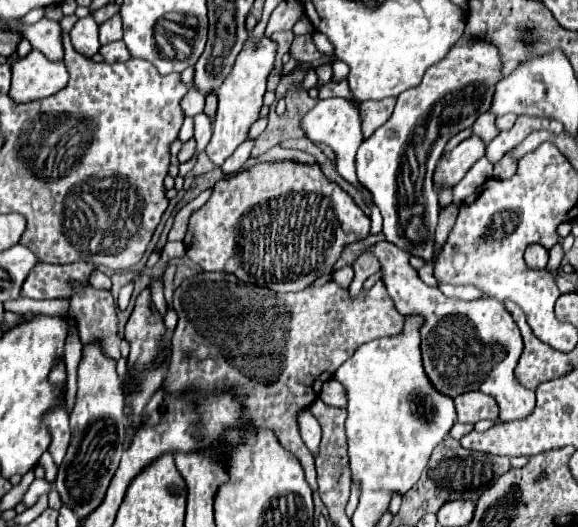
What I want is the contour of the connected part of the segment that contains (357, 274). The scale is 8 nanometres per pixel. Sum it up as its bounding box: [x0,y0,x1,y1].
[349,253,380,297]

